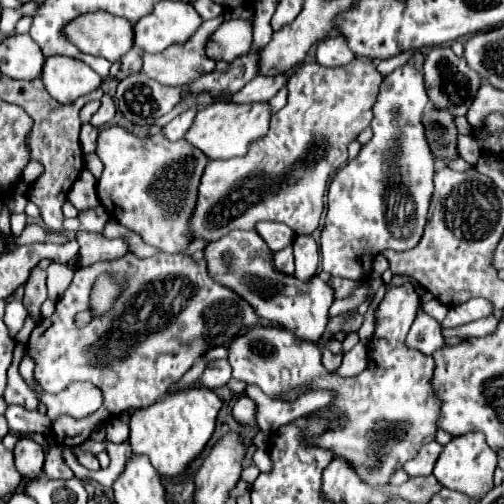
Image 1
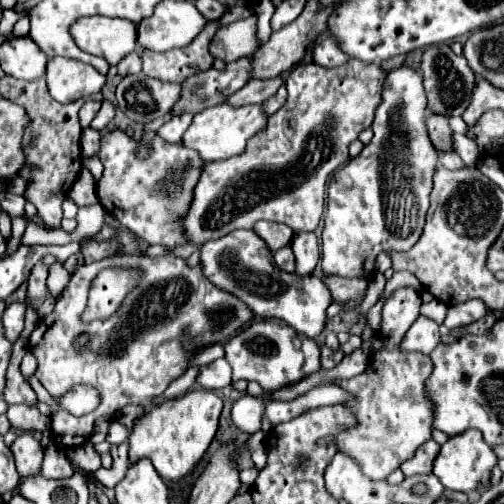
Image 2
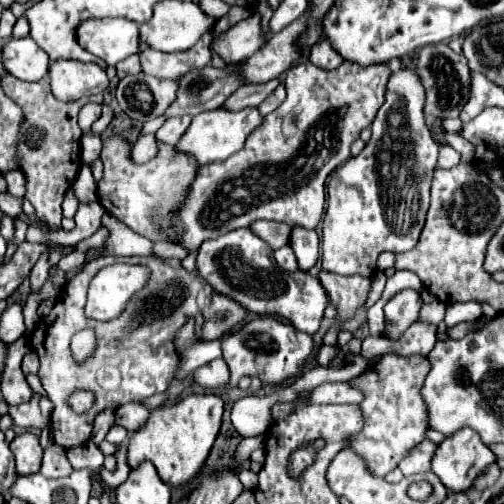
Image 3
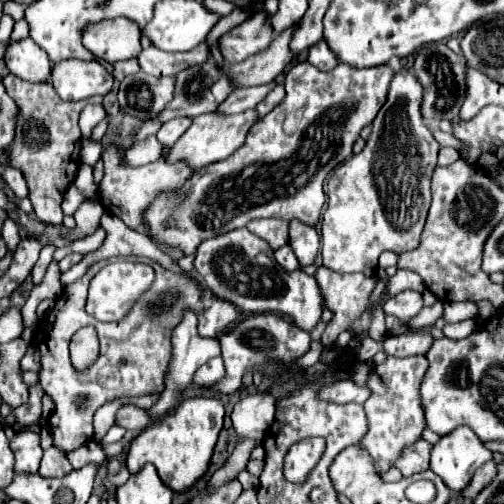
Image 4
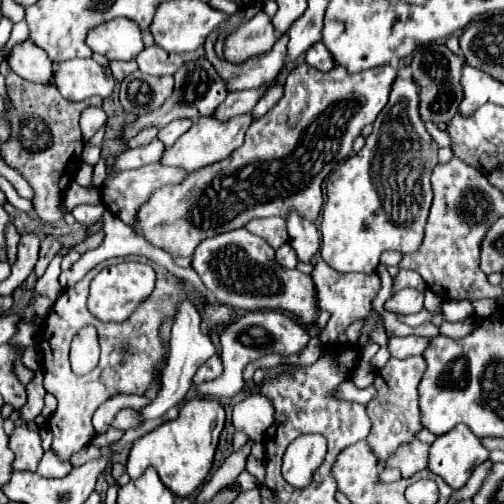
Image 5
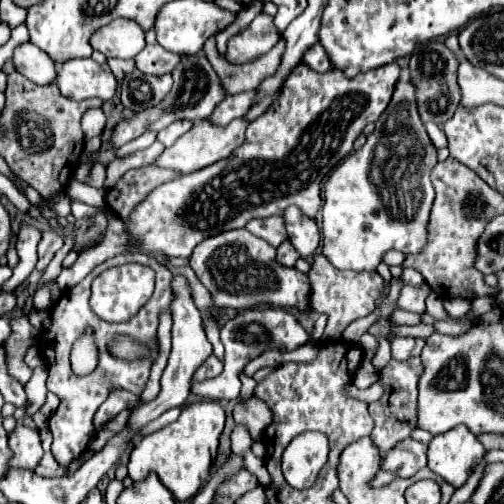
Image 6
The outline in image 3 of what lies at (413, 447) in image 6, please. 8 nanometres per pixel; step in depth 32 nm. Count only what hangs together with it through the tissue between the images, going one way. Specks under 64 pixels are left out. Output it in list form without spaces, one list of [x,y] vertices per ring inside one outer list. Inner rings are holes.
[[[422,440],[420,444],[416,444],[416,446],[398,462],[398,468],[402,470],[404,476],[412,476],[412,474],[418,474],[418,472],[428,472],[434,450],[436,450],[436,444],[434,444],[434,442]]]

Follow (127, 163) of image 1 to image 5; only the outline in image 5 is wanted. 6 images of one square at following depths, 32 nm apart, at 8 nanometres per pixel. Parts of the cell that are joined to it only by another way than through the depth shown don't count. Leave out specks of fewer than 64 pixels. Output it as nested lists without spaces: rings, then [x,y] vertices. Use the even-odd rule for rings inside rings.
[[[158,162],[108,176],[102,186],[104,206],[108,206],[108,210],[124,224],[132,226],[132,220],[136,220],[136,208],[140,208],[140,204],[144,204],[156,188],[170,182],[180,182],[184,176],[184,172],[164,168]]]

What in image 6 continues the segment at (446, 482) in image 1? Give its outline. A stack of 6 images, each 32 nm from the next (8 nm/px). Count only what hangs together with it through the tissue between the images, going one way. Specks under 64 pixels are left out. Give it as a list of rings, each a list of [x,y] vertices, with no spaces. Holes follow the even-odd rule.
[[[456,426],[432,438],[428,444],[428,468],[454,488],[460,488],[482,462],[484,452],[484,446],[466,426]]]

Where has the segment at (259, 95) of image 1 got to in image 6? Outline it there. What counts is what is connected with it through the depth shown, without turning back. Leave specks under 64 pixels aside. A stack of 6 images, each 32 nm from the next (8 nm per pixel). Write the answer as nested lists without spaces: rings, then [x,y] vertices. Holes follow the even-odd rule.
[[[242,92],[240,96],[226,96],[216,110],[208,116],[208,122],[216,126],[226,126],[234,118],[242,118],[254,102],[254,92]]]

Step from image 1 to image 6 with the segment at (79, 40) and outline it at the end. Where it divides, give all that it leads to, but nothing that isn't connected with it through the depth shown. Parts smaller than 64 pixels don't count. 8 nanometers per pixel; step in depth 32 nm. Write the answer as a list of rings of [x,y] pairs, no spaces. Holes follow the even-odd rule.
[[[112,20],[92,36],[92,48],[100,50],[106,58],[134,58],[146,46],[144,30],[134,20]]]

